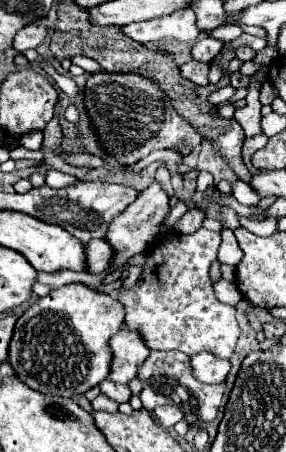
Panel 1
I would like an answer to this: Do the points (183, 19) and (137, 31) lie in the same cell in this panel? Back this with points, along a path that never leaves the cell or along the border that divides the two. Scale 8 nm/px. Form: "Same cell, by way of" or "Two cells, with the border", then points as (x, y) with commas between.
Same cell, by way of (160, 33)

